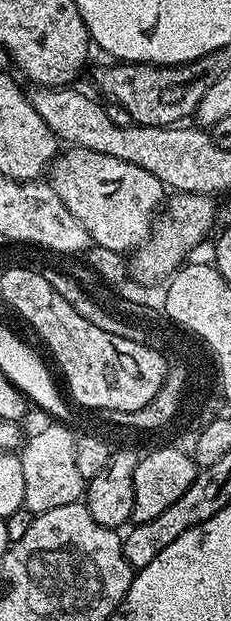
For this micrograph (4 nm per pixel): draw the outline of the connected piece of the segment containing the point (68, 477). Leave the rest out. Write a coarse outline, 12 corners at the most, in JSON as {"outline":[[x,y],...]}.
{"outline":[[70,425],[41,427],[18,451],[32,515],[85,494]]}

